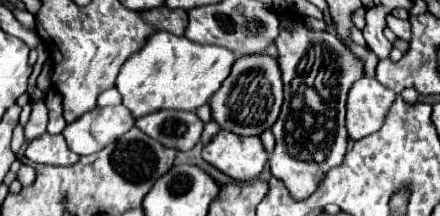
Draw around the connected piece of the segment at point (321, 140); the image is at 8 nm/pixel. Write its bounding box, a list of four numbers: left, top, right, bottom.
[269,16,363,200]

